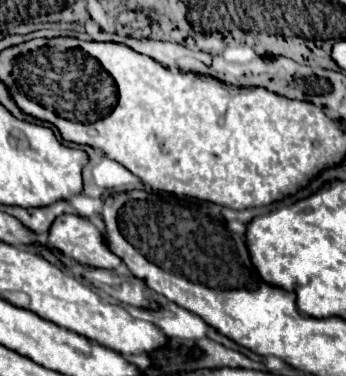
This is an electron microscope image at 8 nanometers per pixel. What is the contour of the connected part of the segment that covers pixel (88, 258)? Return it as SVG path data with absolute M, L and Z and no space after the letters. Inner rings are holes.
M64 214L58 216L48 230L48 248L60 252L64 258L76 260L90 268L116 268L120 258L114 256L102 240L102 232L88 220Z

